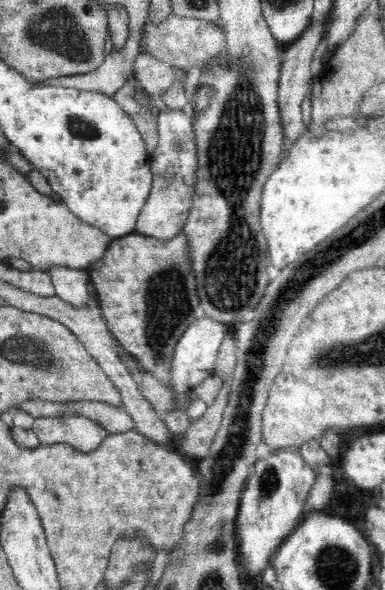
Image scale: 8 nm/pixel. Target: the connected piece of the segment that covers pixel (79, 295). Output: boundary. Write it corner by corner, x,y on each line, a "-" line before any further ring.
55,265
47,273
53,280
55,293
59,299
75,307
87,305
87,297
92,291
89,272
85,269
69,269

